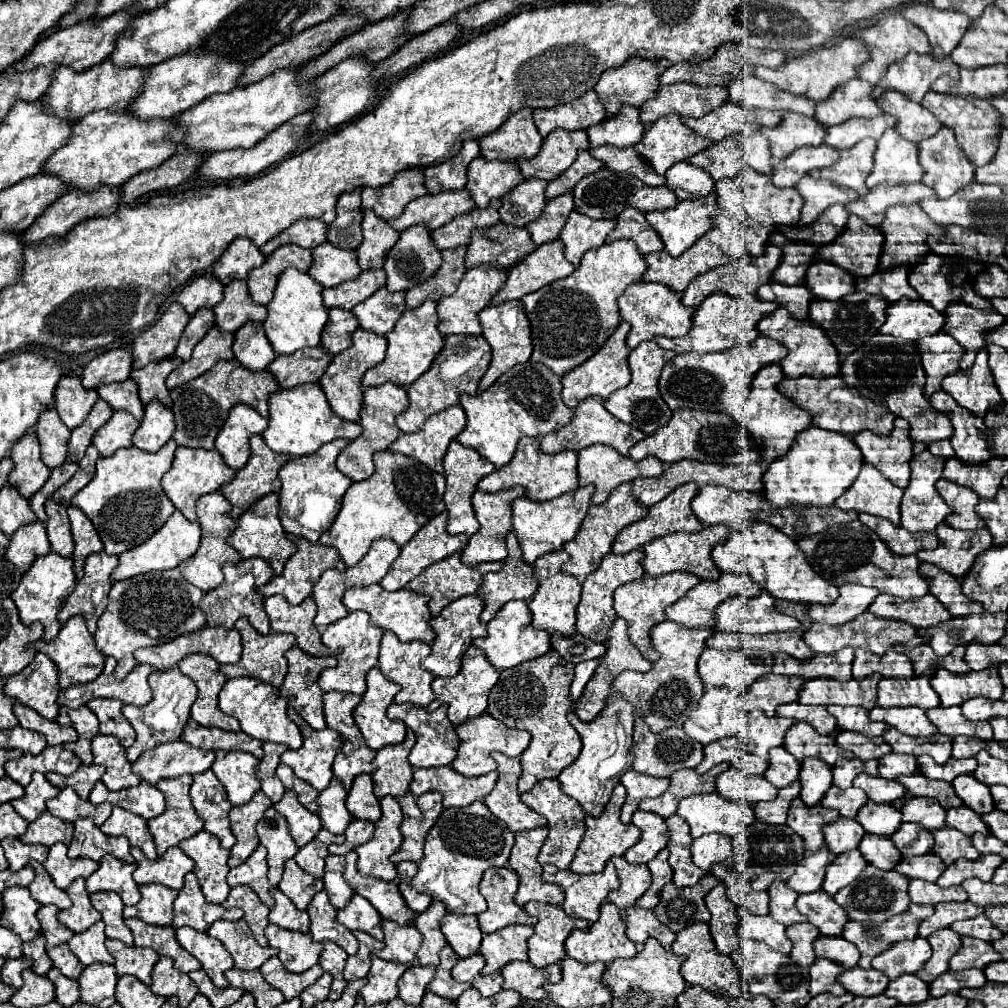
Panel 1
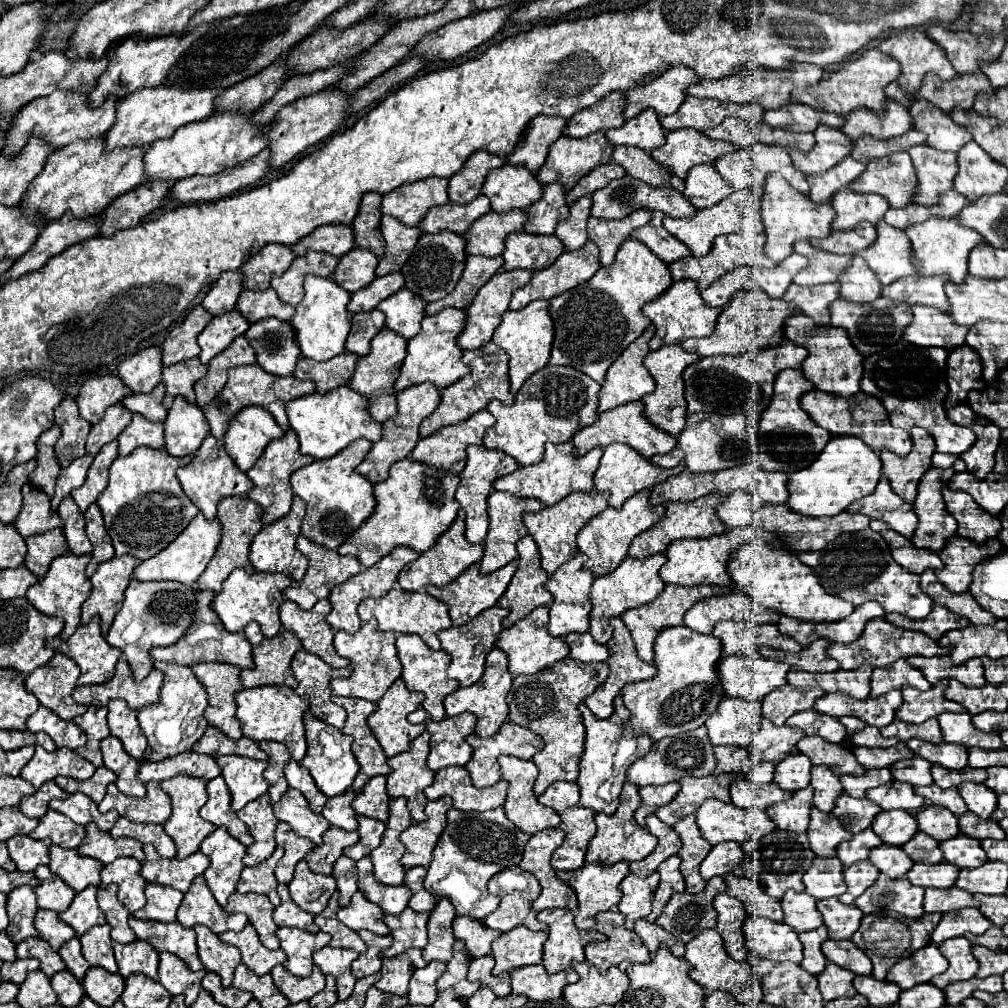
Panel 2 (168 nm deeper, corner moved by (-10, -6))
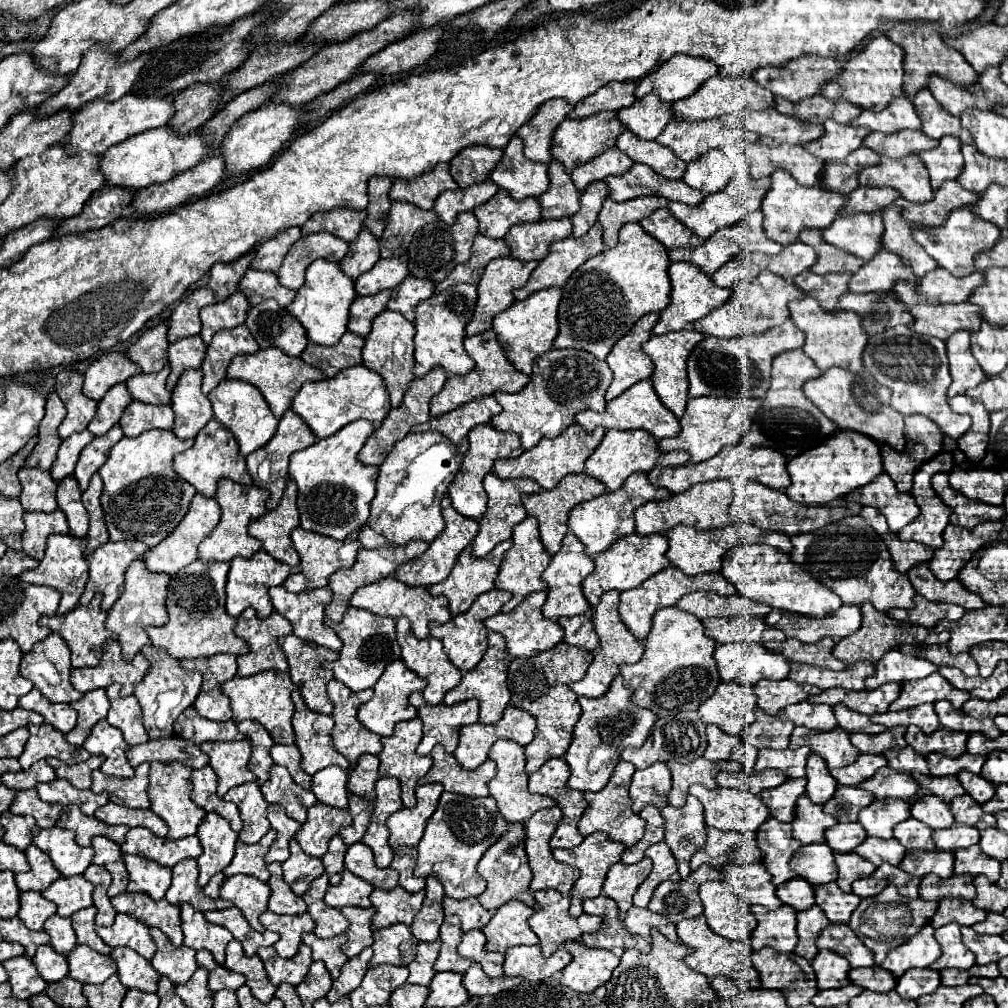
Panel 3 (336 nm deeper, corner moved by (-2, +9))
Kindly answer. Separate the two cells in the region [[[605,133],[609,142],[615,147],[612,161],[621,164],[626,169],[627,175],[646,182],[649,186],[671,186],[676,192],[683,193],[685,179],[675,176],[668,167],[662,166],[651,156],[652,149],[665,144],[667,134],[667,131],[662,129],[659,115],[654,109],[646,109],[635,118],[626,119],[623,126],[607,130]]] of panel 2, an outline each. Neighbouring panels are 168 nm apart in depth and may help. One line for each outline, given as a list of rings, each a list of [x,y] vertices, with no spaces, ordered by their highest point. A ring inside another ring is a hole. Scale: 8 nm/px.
[[[646,109],[635,118],[626,119],[623,126],[605,131],[614,147],[634,146],[647,153],[666,142],[667,131],[660,125],[659,115],[654,109]]]
[[[616,146],[612,161],[621,164],[626,169],[627,175],[646,182],[649,186],[671,186],[679,193],[685,190],[685,179],[675,176],[668,167],[656,162],[651,153],[641,148]]]

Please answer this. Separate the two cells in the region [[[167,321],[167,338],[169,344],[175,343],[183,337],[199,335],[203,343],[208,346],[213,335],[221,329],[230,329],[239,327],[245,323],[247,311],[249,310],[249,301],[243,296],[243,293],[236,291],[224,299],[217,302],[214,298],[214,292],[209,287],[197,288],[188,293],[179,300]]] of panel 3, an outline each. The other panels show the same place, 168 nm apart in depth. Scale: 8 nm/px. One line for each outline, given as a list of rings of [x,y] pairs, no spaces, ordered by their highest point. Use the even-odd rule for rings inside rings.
[[[209,287],[197,288],[179,300],[167,321],[167,338],[169,344],[183,337],[199,335],[201,330],[200,311],[213,303],[217,303],[214,292]]]
[[[238,291],[223,301],[204,307],[199,314],[203,343],[208,346],[213,335],[221,329],[239,327],[245,323],[248,310],[249,301]]]

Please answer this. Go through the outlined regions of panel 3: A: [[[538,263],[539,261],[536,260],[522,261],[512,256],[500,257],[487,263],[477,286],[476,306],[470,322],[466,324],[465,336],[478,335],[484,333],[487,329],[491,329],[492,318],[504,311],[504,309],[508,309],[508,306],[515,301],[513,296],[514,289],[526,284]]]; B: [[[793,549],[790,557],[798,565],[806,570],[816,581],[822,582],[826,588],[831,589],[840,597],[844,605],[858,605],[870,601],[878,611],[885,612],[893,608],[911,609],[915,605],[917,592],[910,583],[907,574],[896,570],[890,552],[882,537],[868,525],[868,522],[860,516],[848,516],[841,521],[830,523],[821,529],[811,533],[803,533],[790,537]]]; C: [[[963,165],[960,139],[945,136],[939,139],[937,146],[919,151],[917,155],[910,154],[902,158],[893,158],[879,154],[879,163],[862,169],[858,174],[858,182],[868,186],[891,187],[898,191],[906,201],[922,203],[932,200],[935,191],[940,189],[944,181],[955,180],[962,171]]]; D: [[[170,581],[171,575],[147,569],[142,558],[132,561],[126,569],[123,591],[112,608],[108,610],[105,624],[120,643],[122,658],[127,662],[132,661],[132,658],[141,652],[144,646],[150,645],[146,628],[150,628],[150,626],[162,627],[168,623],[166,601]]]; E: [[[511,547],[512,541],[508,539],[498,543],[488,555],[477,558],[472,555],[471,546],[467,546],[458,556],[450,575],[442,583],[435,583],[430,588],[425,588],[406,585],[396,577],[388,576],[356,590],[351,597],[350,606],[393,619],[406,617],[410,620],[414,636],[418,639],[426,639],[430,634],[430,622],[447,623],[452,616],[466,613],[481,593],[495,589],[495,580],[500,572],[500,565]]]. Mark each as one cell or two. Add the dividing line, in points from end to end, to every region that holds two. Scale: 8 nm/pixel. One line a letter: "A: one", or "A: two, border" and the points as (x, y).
A: one
B: one
C: two, border (915, 155), (923, 162), (928, 174), (930, 187), (934, 191)
D: one
E: two, border (428, 588), (427, 590), (432, 595), (441, 594), (445, 598), (449, 612), (452, 615)

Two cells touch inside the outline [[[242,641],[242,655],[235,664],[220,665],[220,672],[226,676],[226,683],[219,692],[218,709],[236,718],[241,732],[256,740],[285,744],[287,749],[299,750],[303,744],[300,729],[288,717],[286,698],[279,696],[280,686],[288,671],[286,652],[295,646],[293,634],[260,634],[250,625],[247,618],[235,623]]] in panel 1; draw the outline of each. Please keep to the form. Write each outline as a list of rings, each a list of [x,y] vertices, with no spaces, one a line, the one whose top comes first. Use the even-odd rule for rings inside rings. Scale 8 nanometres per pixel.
[[[239,618],[235,623],[235,630],[238,630],[242,641],[242,655],[235,664],[220,665],[220,672],[229,678],[248,677],[258,679],[258,681],[275,686],[275,689],[280,689],[283,680],[288,671],[287,660],[285,658],[286,652],[295,646],[295,637],[293,634],[260,634],[255,628],[250,625],[247,618]]]
[[[229,678],[219,692],[218,709],[236,718],[240,723],[241,732],[262,743],[270,741],[285,744],[287,749],[299,750],[303,744],[302,736],[298,725],[288,717],[287,707],[288,701],[279,696],[279,691],[275,689],[275,686],[254,678]]]

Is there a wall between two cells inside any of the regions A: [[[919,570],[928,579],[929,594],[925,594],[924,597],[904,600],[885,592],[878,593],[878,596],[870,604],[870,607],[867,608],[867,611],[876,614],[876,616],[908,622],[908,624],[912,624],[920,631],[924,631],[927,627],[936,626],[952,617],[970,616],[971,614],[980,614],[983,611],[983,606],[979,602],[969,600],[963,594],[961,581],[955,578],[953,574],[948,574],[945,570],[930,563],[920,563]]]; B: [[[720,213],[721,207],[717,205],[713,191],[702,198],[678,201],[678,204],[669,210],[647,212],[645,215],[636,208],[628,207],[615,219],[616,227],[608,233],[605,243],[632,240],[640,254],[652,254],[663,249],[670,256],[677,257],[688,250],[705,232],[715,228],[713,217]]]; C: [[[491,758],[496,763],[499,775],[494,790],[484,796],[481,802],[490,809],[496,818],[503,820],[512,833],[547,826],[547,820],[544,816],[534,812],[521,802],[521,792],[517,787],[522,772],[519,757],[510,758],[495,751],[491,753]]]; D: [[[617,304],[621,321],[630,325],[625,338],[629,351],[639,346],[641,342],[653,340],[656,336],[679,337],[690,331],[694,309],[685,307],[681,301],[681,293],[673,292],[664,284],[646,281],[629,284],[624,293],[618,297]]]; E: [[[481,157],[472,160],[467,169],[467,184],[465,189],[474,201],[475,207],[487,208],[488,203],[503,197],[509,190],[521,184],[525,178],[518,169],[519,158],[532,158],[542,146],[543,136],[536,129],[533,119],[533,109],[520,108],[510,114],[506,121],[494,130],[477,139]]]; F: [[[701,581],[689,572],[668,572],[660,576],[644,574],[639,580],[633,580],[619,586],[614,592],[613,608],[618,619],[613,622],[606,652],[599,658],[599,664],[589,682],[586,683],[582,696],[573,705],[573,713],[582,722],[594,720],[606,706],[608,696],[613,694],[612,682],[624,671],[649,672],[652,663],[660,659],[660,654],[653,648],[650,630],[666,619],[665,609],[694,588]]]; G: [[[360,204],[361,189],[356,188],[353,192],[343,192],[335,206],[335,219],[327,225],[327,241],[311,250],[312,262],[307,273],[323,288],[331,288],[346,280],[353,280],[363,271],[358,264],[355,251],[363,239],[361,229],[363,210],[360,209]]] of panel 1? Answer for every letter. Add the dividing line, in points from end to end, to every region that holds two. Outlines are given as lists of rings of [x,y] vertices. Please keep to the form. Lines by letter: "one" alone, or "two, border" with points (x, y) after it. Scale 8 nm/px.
A: two, border (929, 593), (942, 604), (953, 616)
B: two, border (645, 215), (647, 223), (661, 240), (663, 248)
C: one
D: one
E: two, border (481, 157), (489, 160), (514, 159), (516, 161)
F: two, border (619, 618), (621, 617), (627, 623), (628, 637), (651, 663)
G: two, border (327, 241), (337, 247), (349, 248), (354, 251)

